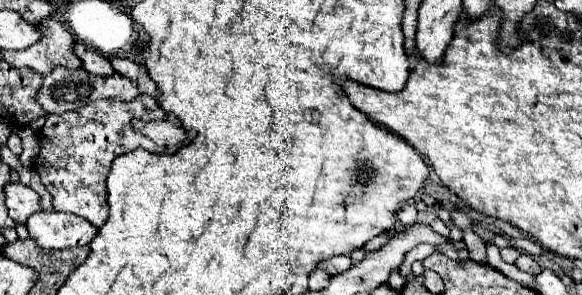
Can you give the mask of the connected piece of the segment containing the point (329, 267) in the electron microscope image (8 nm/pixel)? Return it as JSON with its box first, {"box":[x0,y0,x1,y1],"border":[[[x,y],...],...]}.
{"box":[319,255,353,275],"border":[[[339,255],[339,257],[333,257],[333,259],[327,259],[323,261],[319,267],[323,271],[327,271],[329,275],[335,275],[335,273],[341,273],[341,271],[347,271],[349,267],[353,265],[351,257],[345,257],[345,255]]]}

